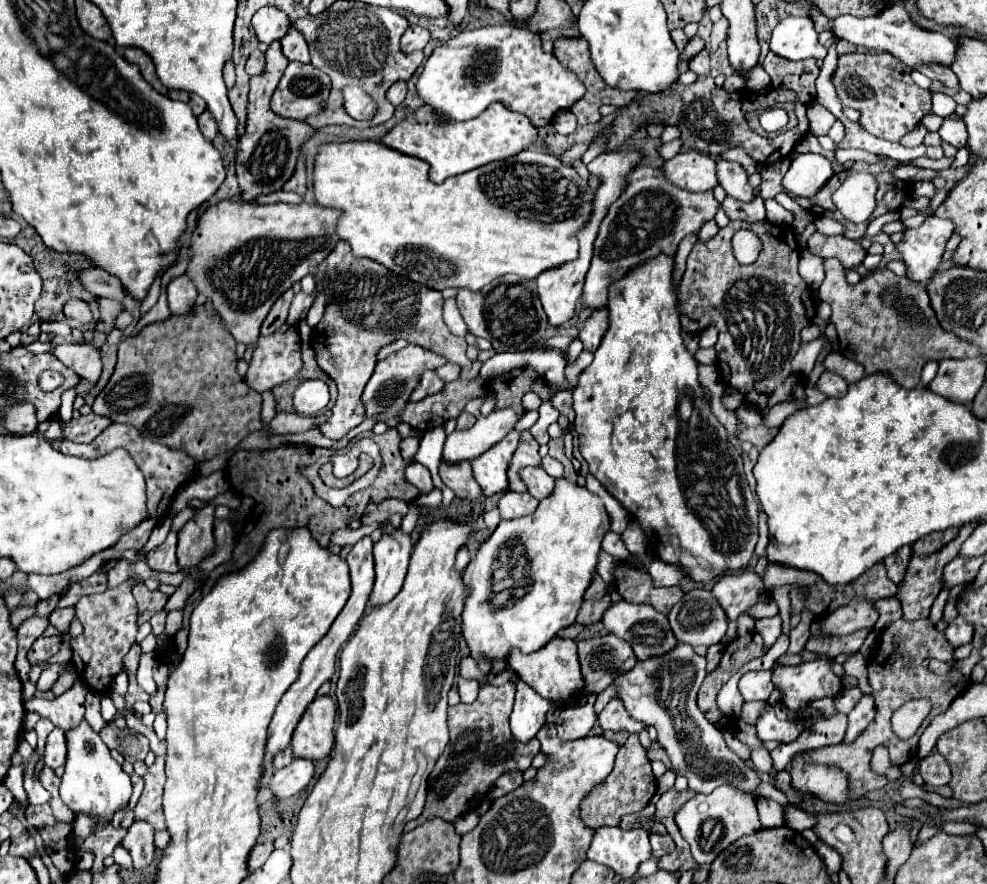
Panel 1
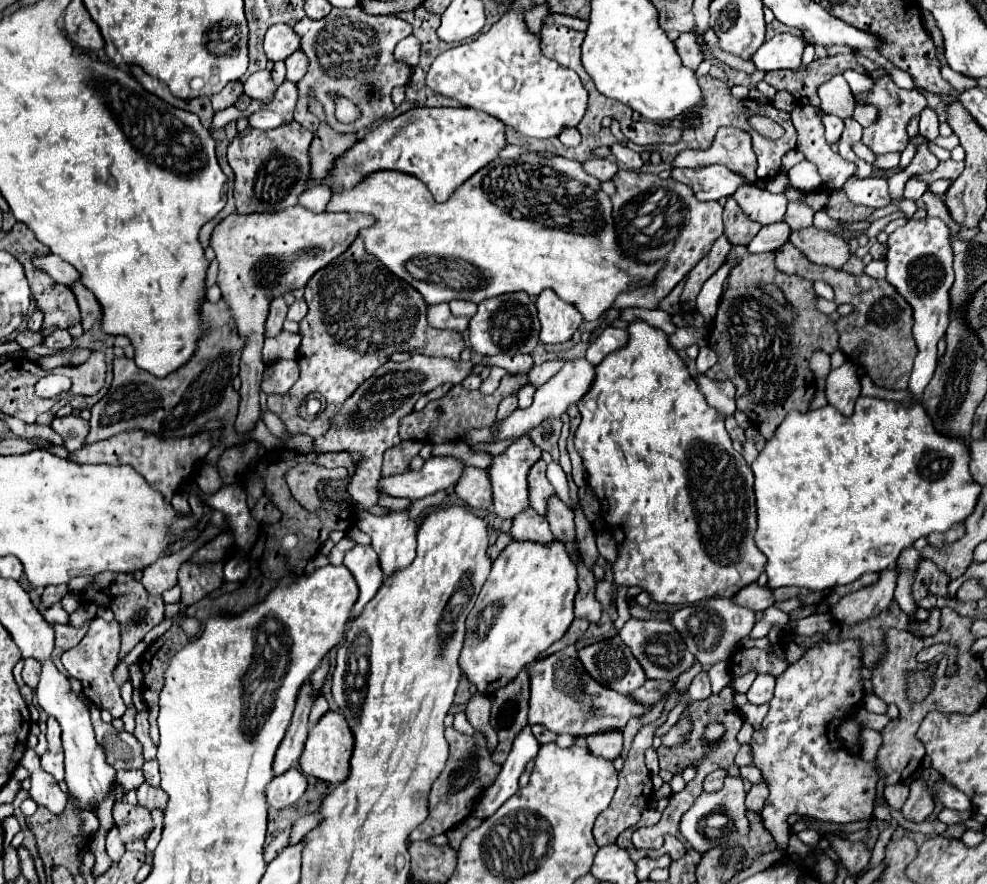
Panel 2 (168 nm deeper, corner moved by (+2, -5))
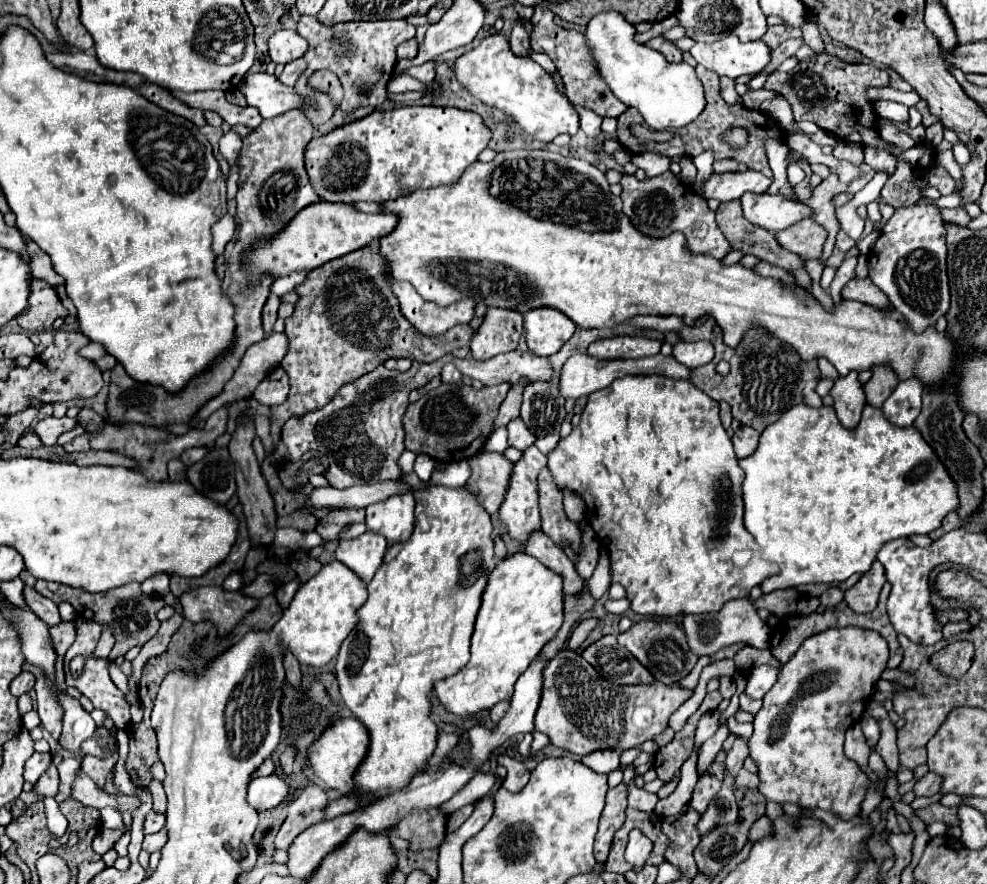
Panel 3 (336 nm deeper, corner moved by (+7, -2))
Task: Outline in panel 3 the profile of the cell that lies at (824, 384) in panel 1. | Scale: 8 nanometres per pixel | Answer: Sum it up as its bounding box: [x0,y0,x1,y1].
[830,372,866,428]

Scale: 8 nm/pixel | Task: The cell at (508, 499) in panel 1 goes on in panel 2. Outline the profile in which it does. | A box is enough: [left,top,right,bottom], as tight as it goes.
[511,509,555,545]

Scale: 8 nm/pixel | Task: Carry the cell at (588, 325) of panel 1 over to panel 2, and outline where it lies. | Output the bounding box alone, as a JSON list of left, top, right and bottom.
[587,327,629,365]

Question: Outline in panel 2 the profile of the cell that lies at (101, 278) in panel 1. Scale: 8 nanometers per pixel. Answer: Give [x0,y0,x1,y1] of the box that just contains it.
[33,253,79,285]

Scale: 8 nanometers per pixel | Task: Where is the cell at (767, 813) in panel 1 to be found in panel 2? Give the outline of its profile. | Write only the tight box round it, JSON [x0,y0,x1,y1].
[745,781,769,813]

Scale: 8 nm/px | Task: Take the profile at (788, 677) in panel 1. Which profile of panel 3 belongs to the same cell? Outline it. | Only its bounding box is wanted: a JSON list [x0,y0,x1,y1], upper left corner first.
[748,628,888,820]

